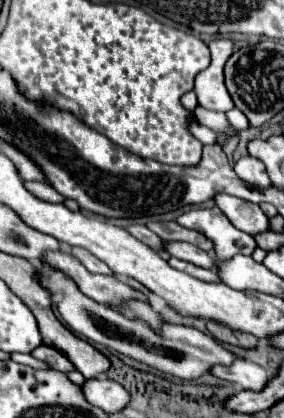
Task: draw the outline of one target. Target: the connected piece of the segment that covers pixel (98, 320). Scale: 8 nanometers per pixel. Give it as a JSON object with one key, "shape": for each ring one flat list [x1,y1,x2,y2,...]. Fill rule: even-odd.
{"shape":[[40,264,38,282,50,294,58,294,58,292,62,294,62,300,58,302,58,312,64,318,64,322,68,324,68,328,72,328,72,332,76,332,78,336,82,336,86,340,112,348,124,356,130,356,138,362,144,362,160,372,172,374,182,380,194,380,194,378,200,378,202,374,208,374,212,366,218,366,218,364,228,366,238,358,234,352,226,350,218,340,202,334,196,328,162,324,160,332,152,332,152,328,148,328,148,324,144,324,142,320,132,320,132,318,124,316,120,310,92,302,88,296,84,296,80,292,80,288,76,288,76,282,70,276,64,276,64,272,60,272,48,264]]}

